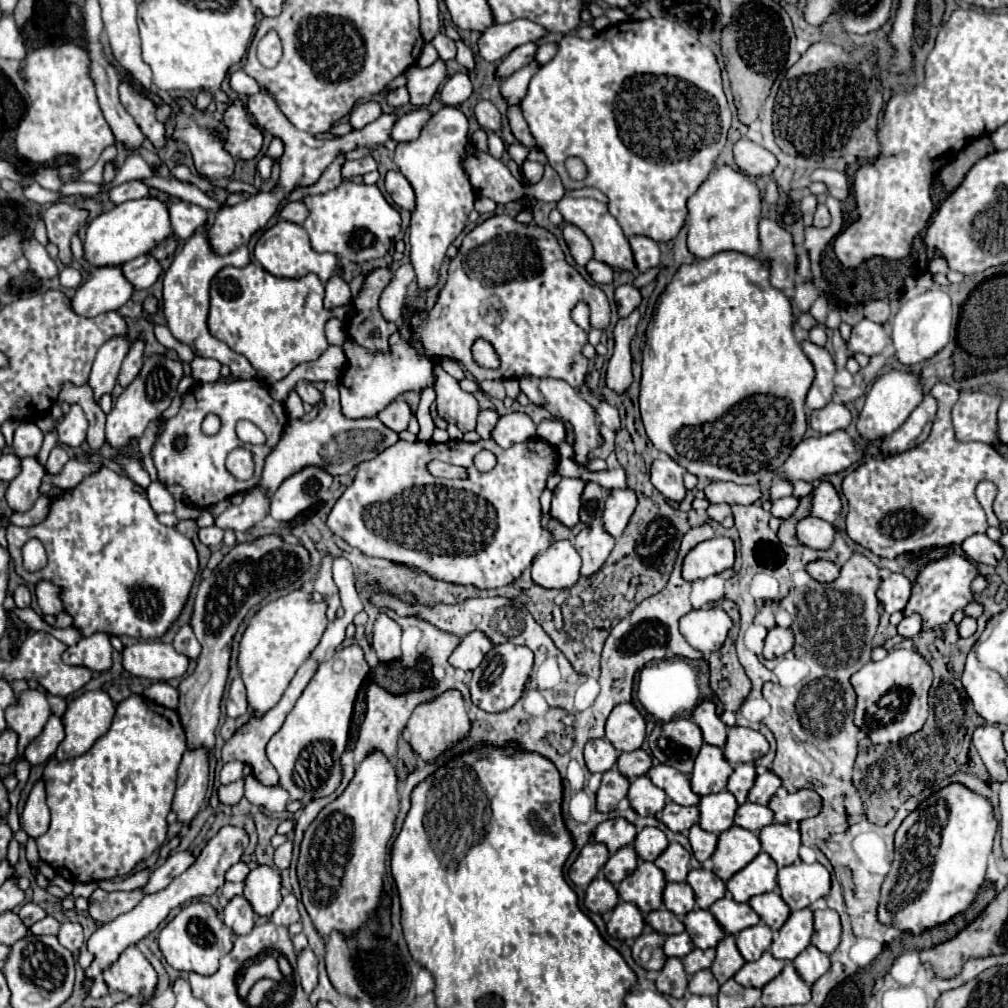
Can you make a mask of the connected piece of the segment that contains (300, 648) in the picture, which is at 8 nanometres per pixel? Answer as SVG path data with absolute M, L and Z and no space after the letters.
M303 588L265 604L253 614L241 636L237 656L237 668L247 688L247 704L251 708L251 716L263 716L279 702L297 668L319 644L327 624L327 604L313 602L311 592Z

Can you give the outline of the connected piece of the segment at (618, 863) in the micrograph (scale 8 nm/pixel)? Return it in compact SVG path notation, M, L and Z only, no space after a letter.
M625 846L621 850L617 850L609 860L607 864L603 866L603 876L607 880L613 882L613 886L617 886L625 876L633 874L635 868L639 864L639 858L637 858L637 852L633 846Z

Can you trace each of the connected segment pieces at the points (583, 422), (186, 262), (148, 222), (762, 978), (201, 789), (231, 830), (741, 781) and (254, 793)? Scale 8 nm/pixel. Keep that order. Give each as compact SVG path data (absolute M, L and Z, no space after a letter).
M521 378L519 384L521 384L521 392L525 392L533 404L547 408L555 418L569 422L573 426L573 434L575 434L573 448L577 452L591 452L603 444L599 426L595 422L595 414L597 414L595 408L573 386L565 384L563 380L553 380L553 378Z
M207 226L199 228L183 246L179 254L175 254L169 270L165 272L165 282L163 282L163 300L165 300L165 318L171 334L179 340L185 342L193 348L195 354L203 354L205 358L215 358L221 364L227 364L231 368L231 374L241 380L253 380L257 372L249 364L249 360L237 352L233 352L225 342L217 340L211 336L207 328L207 314L209 314L209 282L211 278L225 268L227 264L239 264L247 266L249 264L249 250L247 246L241 246L229 254L215 254L211 250L209 238L207 238Z
M141 198L115 206L113 210L99 214L87 224L83 240L83 258L91 268L121 266L141 254L147 254L153 246L163 242L171 234L167 204L155 198Z
M765 952L759 960L747 962L737 974L735 980L741 986L753 986L753 988L763 988L767 982L771 982L781 970L785 962L773 958L769 952Z
M205 750L185 752L177 770L177 790L171 810L177 814L177 820L189 826L197 816L209 782L209 762Z
M225 826L221 828L209 842L207 846L201 850L201 854L197 856L197 862L185 870L181 876L177 876L167 888L163 888L161 892L155 892L155 894L147 894L133 910L125 912L125 914L119 914L115 920L103 924L101 928L97 928L89 942L87 942L87 948L89 952L93 954L93 962L89 964L89 968L85 968L85 978L89 980L95 980L105 968L109 968L109 964L115 964L121 956L121 952L131 946L131 944L137 944L141 938L145 938L149 932L153 932L169 914L169 910L185 904L185 902L191 902L191 900L197 900L197 898L203 898L203 896L211 896L217 888L221 888L225 884L225 872L235 864L239 862L245 846L249 844L249 838L245 834L243 828L235 828L235 826Z
M751 762L739 764L735 768L735 772L731 774L729 784L727 784L727 790L737 798L739 804L745 804L747 802L747 794L751 790L753 782L755 782L755 776L757 776L757 772L755 772L755 766Z
M249 776L245 780L245 798L261 808L267 808L269 812L283 812L289 798L287 794L277 786L263 786L259 780Z

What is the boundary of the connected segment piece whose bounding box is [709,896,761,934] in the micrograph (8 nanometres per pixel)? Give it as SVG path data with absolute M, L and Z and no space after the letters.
M729 896L717 900L709 910L719 920L719 924L723 926L723 930L727 934L737 934L737 932L741 932L741 930L745 930L749 926L759 924L759 920L761 920L757 916L757 912L753 912L753 908L749 904L735 902Z

